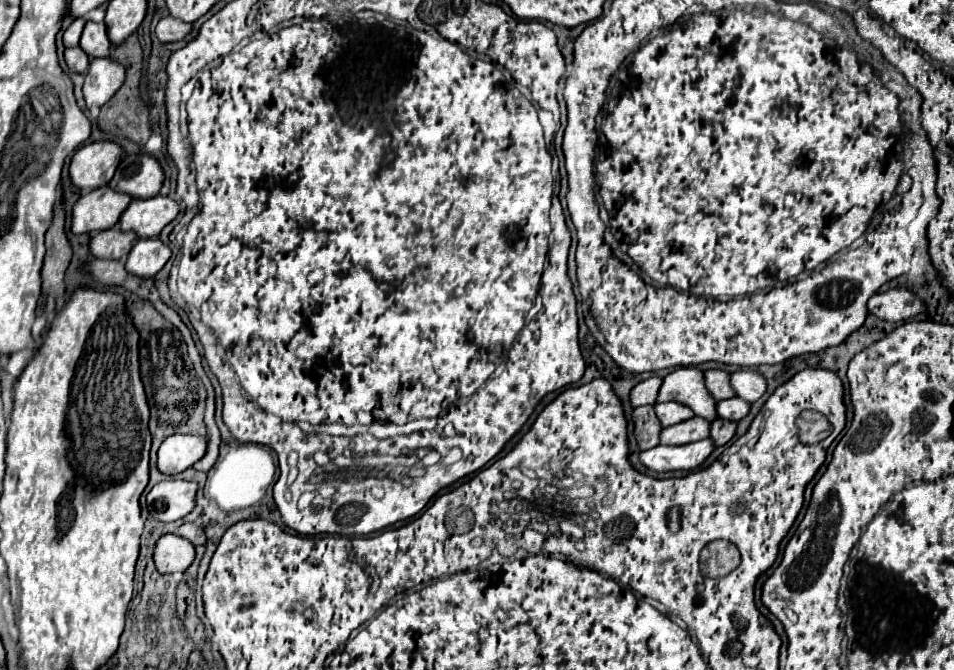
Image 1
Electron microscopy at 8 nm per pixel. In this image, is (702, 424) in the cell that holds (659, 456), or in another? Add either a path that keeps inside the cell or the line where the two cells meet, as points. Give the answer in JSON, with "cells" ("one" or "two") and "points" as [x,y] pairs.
{"cells":"two","points":[[660,444],[667,446],[680,446],[694,444],[696,441],[701,441],[702,439],[710,438]]}

